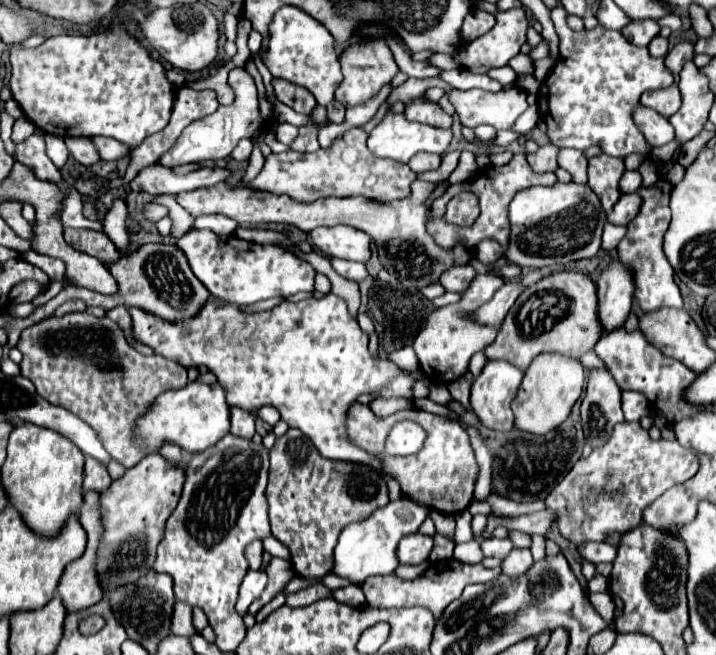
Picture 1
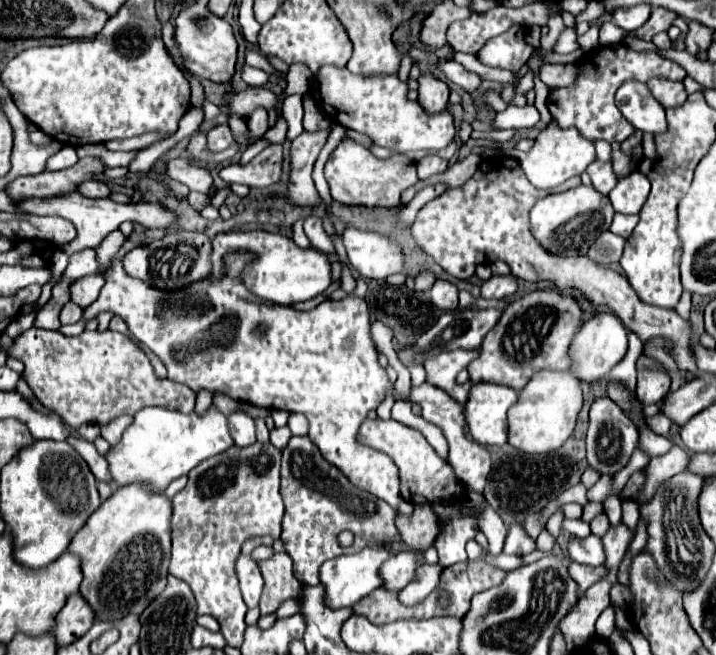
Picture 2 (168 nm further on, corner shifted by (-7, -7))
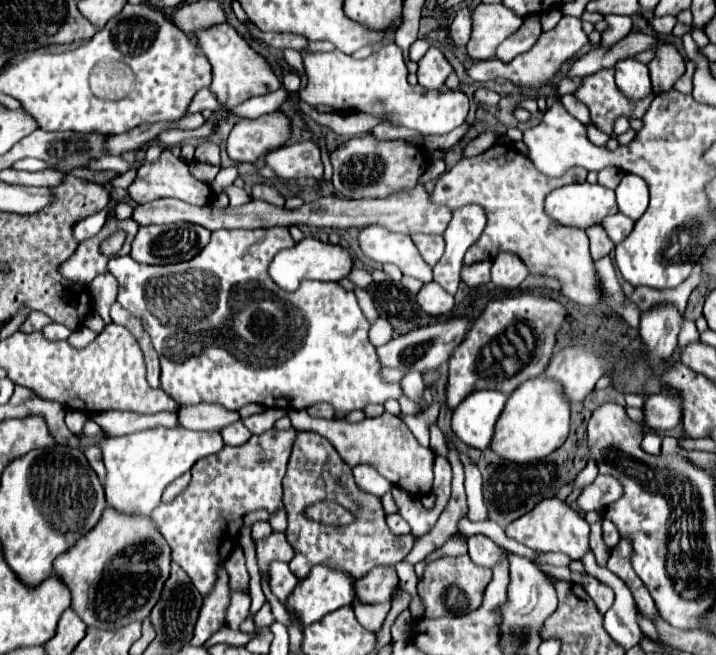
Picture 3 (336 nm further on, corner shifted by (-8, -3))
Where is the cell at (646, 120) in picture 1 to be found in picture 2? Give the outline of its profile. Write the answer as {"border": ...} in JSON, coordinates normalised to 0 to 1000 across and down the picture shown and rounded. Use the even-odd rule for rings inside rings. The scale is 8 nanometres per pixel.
{"border":[[[874,124],[860,142],[863,166],[869,176],[897,203],[925,206],[930,203],[930,169],[911,148],[902,130],[891,130],[891,124]]]}

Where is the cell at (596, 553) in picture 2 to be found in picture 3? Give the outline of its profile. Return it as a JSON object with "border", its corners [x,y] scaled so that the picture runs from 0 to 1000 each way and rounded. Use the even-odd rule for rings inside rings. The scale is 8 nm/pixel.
{"border":[[[770,759],[758,762],[744,774],[744,780],[733,783],[730,789],[719,792],[708,808],[708,820],[747,838],[756,844],[789,844],[797,853],[811,853],[817,841],[823,838],[823,798],[814,792],[814,786],[792,771],[792,765]]]}

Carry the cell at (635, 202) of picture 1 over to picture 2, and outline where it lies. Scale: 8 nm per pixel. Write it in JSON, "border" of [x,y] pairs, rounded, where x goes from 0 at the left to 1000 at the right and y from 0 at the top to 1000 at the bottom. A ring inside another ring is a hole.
{"border":[[[860,325],[852,353],[860,356],[860,359],[866,359],[866,362],[872,362],[872,365],[877,365],[877,362],[883,359],[888,340],[891,340],[891,328],[872,328],[872,325]]]}

